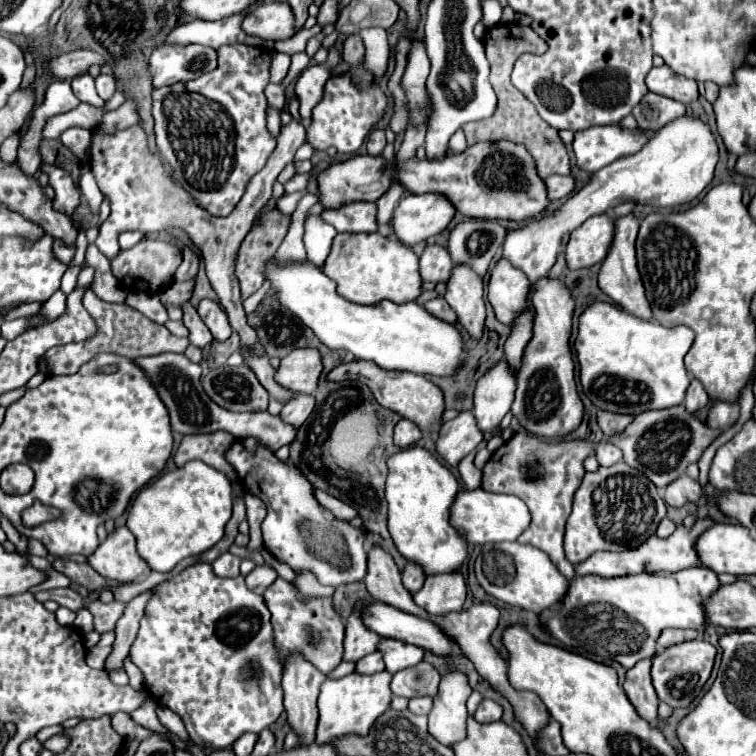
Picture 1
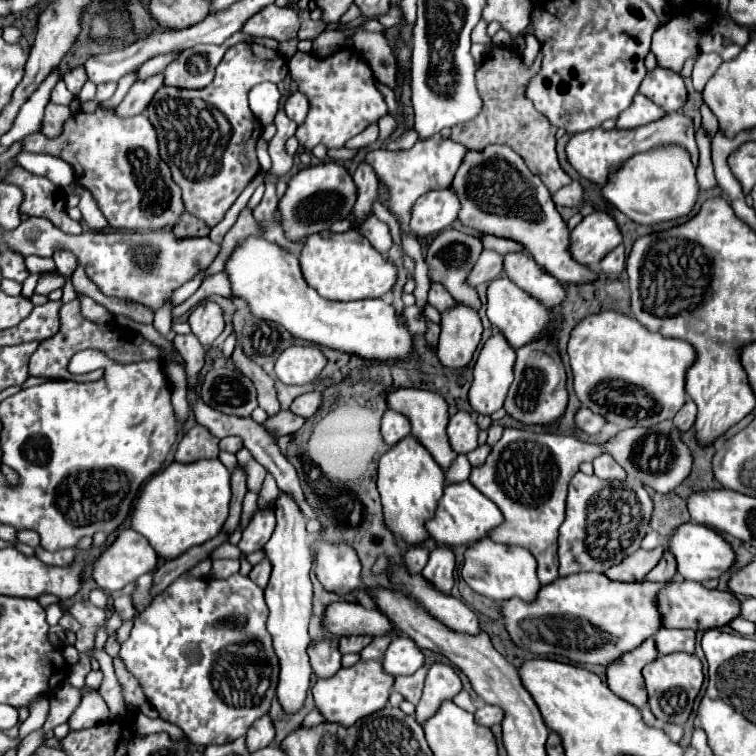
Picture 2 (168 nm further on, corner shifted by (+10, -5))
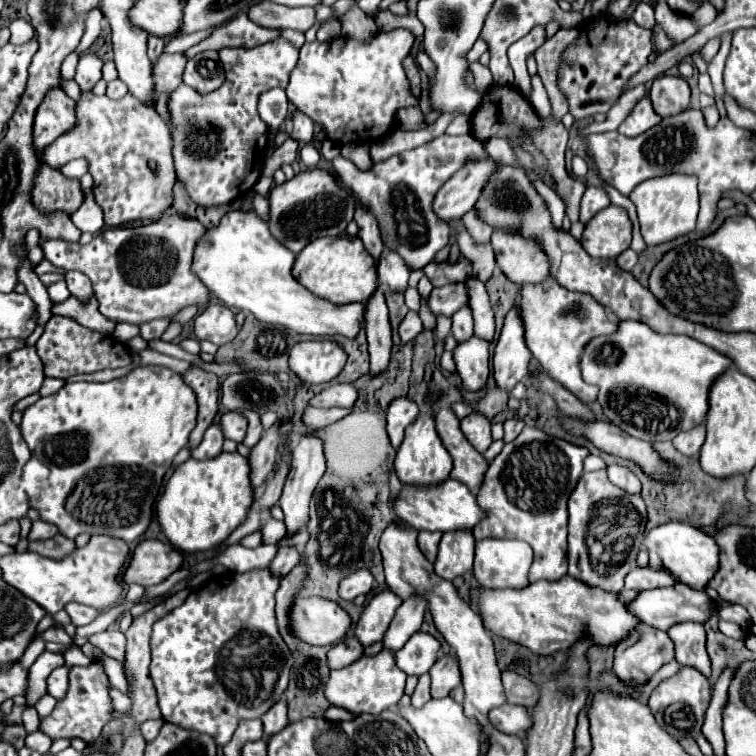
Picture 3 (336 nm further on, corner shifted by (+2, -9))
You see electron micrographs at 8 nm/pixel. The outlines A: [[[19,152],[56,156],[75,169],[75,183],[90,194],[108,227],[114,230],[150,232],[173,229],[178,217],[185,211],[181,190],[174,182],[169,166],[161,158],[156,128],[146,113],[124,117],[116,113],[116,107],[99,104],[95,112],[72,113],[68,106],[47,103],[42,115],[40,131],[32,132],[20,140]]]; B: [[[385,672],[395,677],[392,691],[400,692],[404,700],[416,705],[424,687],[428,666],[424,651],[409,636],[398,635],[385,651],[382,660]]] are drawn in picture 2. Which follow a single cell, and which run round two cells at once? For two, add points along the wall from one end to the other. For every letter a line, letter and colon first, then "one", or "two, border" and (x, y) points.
A: two, border (72, 113), (61, 124), (61, 129), (56, 135), (47, 136), (40, 131)
B: two, border (424, 665), (412, 673), (395, 677)

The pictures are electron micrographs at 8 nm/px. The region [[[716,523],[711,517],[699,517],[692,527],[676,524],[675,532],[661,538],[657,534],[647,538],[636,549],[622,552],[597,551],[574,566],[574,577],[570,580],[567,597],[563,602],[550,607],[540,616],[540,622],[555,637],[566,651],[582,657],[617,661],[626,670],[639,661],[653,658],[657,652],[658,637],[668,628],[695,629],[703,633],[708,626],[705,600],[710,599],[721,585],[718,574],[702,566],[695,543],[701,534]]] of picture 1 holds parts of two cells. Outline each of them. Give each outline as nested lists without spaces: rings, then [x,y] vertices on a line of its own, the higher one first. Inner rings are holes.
[[[699,517],[693,523],[692,527],[687,528],[684,523],[676,524],[675,532],[669,537],[661,538],[657,534],[647,538],[643,544],[636,549],[629,549],[622,552],[597,551],[595,554],[584,559],[581,563],[574,566],[574,576],[598,575],[603,579],[611,577],[636,575],[638,573],[655,572],[678,572],[690,567],[702,566],[701,559],[695,543],[701,537],[701,534],[716,523],[711,517]]]
[[[705,566],[690,567],[678,572],[638,573],[636,575],[603,579],[598,575],[574,576],[570,580],[567,597],[563,602],[550,607],[540,616],[540,622],[555,637],[566,651],[582,657],[617,661],[626,670],[639,661],[653,658],[657,652],[658,637],[668,628],[695,629],[703,633],[708,626],[705,600],[710,599],[721,585],[718,574]]]

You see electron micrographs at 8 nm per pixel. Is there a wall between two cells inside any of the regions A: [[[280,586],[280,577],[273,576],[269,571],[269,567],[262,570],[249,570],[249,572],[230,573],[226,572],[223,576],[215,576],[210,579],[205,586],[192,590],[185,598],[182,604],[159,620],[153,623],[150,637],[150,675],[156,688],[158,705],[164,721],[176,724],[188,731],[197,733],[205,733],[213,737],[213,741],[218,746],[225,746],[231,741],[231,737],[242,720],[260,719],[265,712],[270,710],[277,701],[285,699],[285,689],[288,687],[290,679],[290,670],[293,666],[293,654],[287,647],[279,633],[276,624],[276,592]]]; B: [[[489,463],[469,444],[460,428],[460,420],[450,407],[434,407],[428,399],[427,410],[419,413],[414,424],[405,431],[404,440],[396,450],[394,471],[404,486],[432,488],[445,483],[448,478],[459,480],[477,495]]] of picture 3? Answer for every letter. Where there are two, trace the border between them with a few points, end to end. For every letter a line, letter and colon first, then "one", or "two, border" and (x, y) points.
A: one
B: two, border (435, 408), (431, 412), (431, 416), (436, 434), (451, 458), (450, 476)

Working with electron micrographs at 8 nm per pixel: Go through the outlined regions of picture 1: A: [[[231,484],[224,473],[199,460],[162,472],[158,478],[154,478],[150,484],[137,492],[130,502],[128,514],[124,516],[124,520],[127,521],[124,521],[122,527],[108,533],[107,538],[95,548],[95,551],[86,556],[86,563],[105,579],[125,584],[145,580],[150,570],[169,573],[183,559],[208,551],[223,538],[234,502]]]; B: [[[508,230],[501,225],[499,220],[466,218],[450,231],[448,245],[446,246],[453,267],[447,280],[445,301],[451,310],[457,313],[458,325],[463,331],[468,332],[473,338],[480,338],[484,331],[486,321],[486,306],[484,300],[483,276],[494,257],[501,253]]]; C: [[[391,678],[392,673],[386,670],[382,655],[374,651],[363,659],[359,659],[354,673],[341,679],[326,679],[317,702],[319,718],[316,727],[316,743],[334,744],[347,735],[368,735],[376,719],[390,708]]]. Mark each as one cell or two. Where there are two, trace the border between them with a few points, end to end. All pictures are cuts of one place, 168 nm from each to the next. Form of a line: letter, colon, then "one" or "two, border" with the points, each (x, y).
A: two, border (124, 523), (134, 536), (138, 556), (150, 569)
B: two, border (453, 263), (464, 262), (468, 264), (481, 278)
C: two, border (385, 670), (365, 675), (354, 673)

